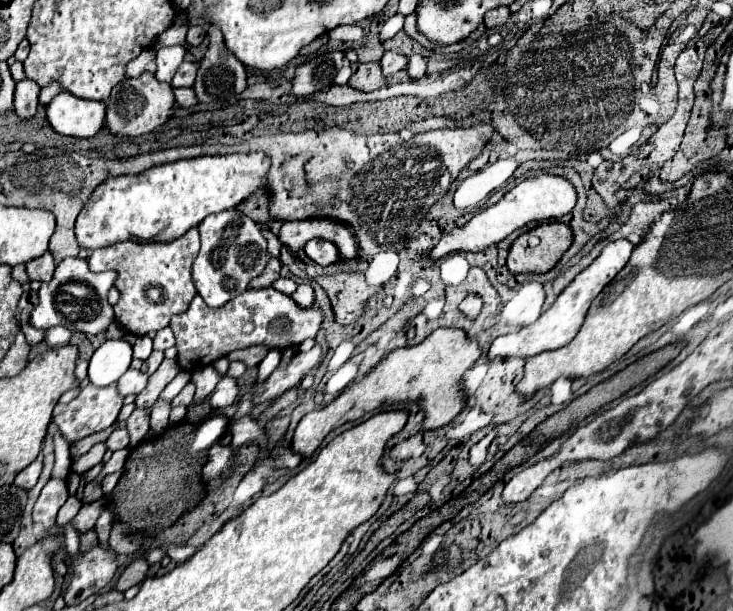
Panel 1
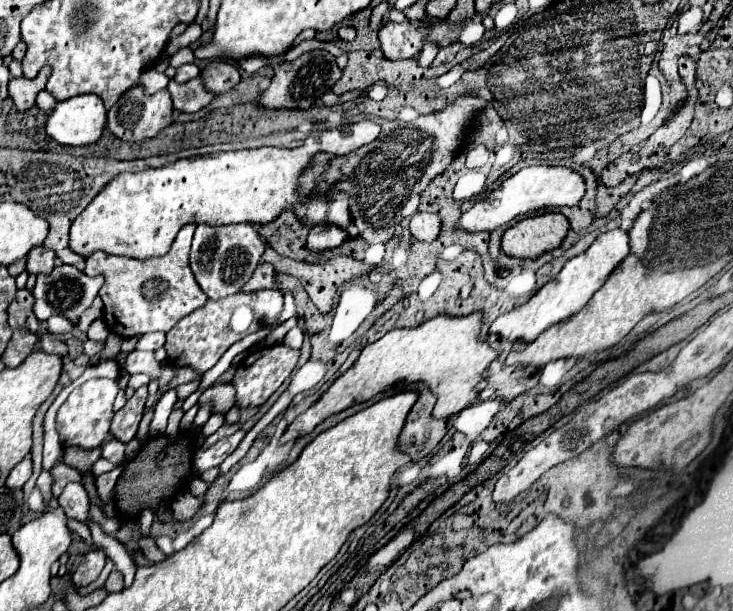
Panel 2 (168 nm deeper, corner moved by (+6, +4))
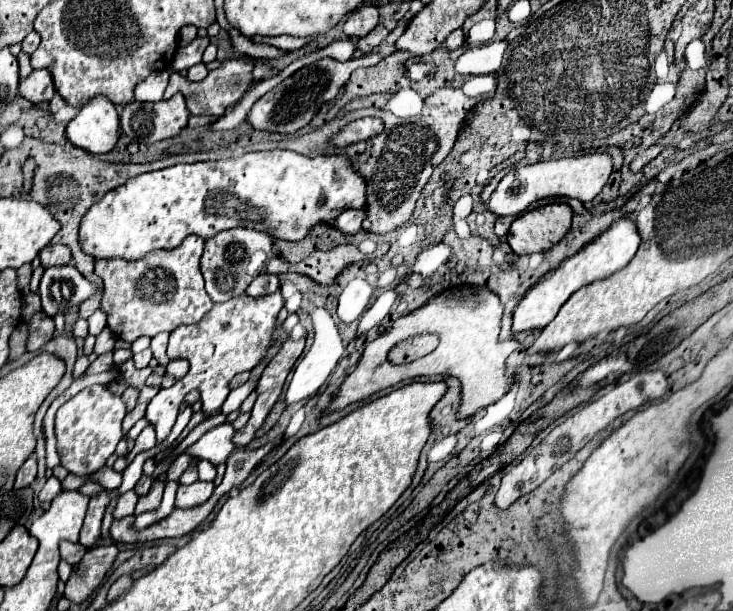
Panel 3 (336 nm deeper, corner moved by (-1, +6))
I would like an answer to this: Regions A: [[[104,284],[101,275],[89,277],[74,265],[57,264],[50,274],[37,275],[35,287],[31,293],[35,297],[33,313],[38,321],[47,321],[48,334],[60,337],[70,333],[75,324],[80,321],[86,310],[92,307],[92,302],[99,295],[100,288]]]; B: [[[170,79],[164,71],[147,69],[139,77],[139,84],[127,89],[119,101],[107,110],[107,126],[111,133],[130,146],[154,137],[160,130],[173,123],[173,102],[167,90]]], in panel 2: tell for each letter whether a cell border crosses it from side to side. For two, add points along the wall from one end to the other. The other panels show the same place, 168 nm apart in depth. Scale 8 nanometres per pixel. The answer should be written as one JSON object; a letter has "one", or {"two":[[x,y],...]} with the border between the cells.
{"A":{"two":[[46,320],[53,314],[59,314],[65,316],[74,324]]},"B":{"two":[[139,84],[148,93],[166,89]]}}

